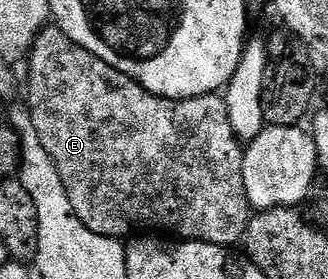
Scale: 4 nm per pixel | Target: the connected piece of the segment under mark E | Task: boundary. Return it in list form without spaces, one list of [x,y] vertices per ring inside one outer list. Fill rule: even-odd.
[[[56,24],[46,25],[38,34],[32,50],[29,52],[27,67],[29,66],[29,98],[27,105],[31,112],[31,120],[35,120],[35,130],[39,140],[43,140],[43,148],[47,148],[47,156],[55,160],[55,168],[59,168],[59,176],[63,180],[63,188],[67,188],[67,200],[71,200],[73,214],[91,232],[99,236],[107,236],[118,240],[128,239],[138,232],[157,232],[162,230],[165,234],[174,234],[174,239],[187,242],[206,242],[216,246],[233,248],[244,239],[245,230],[249,226],[251,207],[247,200],[247,192],[243,184],[243,160],[245,151],[243,143],[236,132],[231,128],[231,120],[227,112],[227,104],[220,93],[204,94],[198,98],[160,98],[147,88],[143,88],[134,78],[111,68],[99,56],[87,52],[71,36],[67,36]]]

